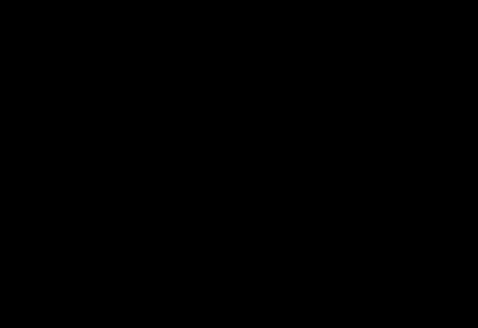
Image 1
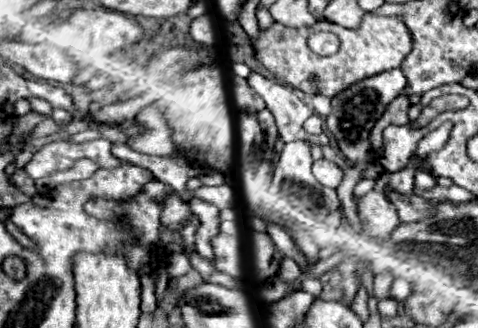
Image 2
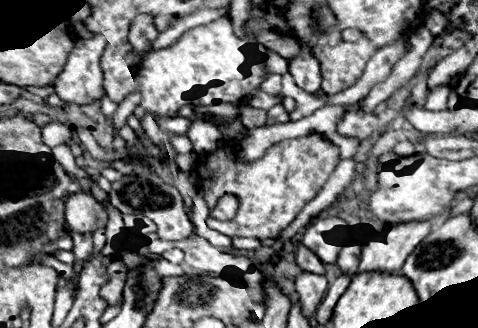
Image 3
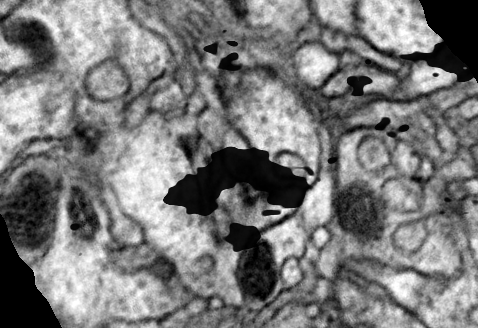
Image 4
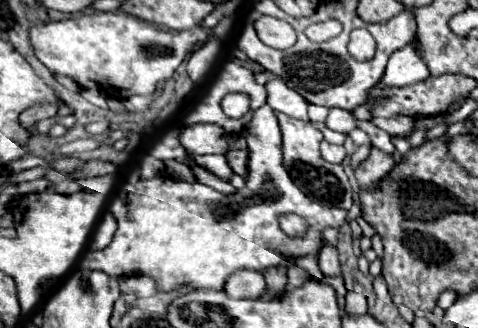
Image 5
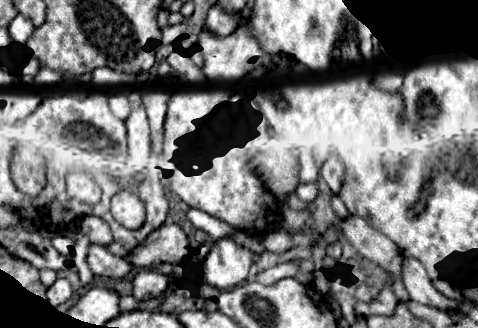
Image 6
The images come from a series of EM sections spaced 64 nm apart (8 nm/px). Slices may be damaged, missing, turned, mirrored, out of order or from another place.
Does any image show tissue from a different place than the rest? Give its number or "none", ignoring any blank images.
none

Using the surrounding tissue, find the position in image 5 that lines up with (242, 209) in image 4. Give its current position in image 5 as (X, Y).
(253, 162)

